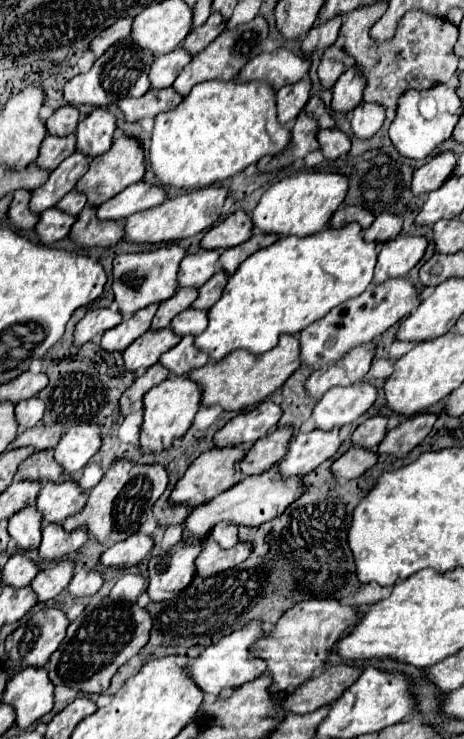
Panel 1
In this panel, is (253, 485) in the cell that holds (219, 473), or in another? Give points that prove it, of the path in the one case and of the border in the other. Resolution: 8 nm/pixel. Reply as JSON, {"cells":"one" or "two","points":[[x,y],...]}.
{"cells":"two","points":[[193,507],[210,502],[212,498],[219,496],[222,492],[226,492],[234,484],[238,484],[243,477]]}

